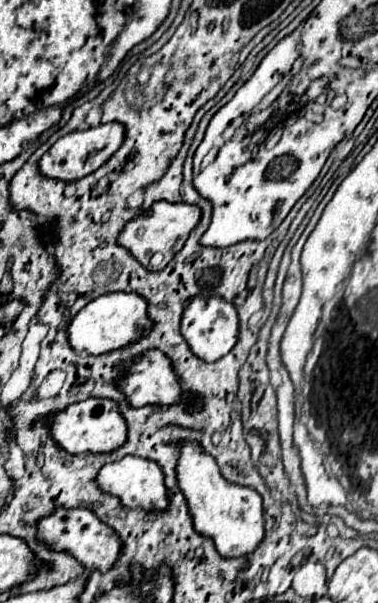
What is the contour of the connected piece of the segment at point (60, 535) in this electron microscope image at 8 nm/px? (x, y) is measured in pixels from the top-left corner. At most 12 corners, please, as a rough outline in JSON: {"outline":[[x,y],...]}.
{"outline":[[55,509],[39,541],[109,571],[119,535],[93,511]]}

